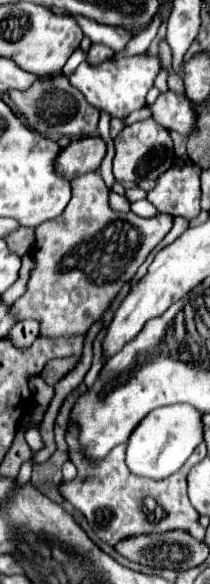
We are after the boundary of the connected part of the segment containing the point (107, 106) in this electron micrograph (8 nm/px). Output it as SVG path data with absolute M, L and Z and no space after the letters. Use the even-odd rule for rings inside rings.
M131 56L131 58L121 58L121 60L107 60L103 64L91 66L87 62L79 64L79 68L65 76L69 78L71 86L81 90L85 100L95 106L97 110L105 110L111 118L127 118L133 110L139 110L145 106L145 96L153 88L153 82L159 74L161 66L155 56Z

